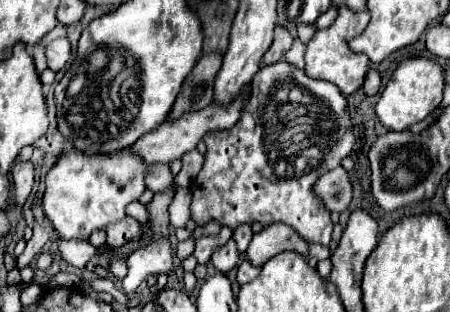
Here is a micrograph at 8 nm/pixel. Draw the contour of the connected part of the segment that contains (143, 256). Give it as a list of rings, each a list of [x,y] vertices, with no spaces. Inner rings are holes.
[[[159,239],[157,243],[149,243],[133,251],[127,257],[127,277],[121,281],[125,293],[135,293],[139,283],[149,275],[171,275],[173,273],[173,253],[171,243],[167,239]]]

